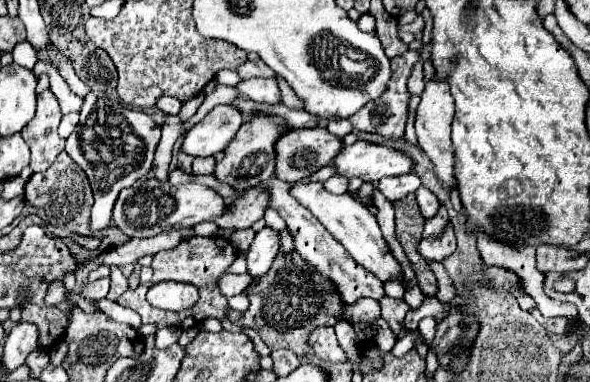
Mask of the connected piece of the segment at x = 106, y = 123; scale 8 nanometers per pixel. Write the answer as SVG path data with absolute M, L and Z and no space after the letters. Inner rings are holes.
M90 92L84 98L80 122L66 140L66 152L86 172L94 192L94 206L90 216L92 230L100 230L110 224L112 206L118 198L118 192L126 186L132 186L152 168L158 140L160 126L148 114L124 108L104 92Z

